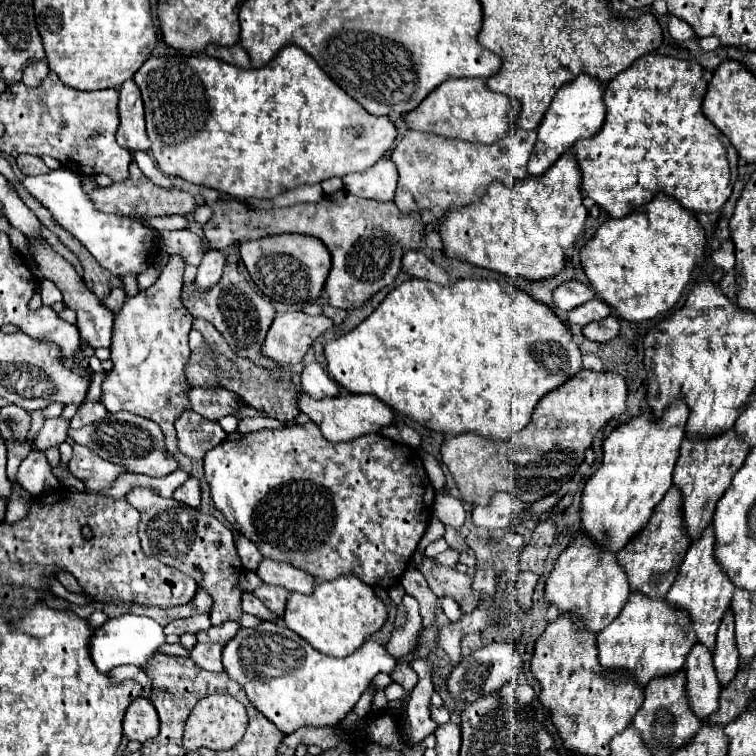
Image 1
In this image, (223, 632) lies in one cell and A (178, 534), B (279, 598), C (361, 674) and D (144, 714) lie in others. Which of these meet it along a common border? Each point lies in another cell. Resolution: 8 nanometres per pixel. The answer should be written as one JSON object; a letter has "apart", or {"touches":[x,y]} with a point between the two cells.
{"A":{"touches":[228,621]},"B":"apart","C":{"touches":[232,636]},"D":"apart"}

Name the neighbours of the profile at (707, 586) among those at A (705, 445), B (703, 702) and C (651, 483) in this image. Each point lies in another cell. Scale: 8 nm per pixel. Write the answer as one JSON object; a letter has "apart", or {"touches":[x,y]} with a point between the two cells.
{"A":{"touches":[701,533]},"B":{"touches":[705,645]},"C":"apart"}

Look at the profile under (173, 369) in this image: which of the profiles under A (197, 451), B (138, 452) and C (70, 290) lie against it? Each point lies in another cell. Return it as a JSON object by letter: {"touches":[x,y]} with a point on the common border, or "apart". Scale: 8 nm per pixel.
{"A":{"touches":[175,427]},"B":{"touches":[148,419]},"C":{"touches":[112,331]}}

